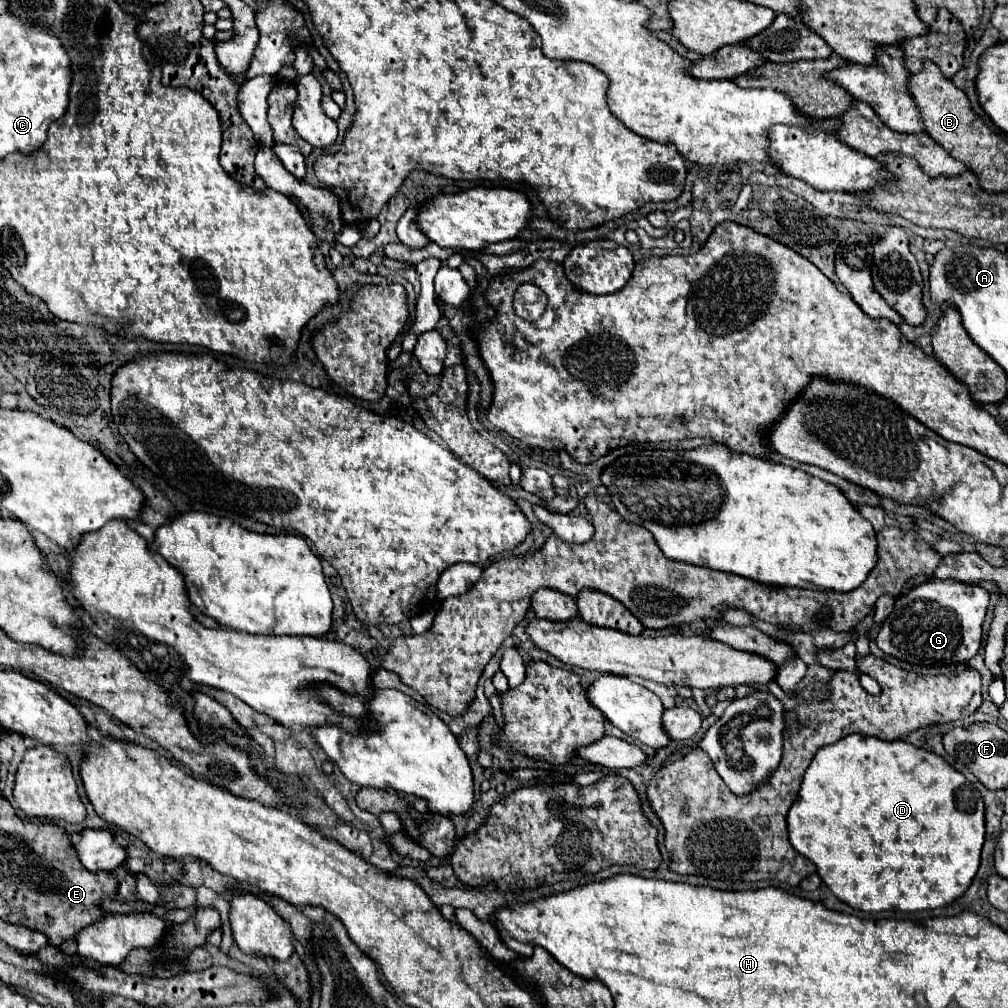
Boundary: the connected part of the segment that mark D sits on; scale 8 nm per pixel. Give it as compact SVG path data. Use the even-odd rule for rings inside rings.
M850 734L848 738L842 738L840 742L824 746L816 752L816 756L812 758L812 762L802 778L798 798L794 800L792 808L788 810L786 822L788 822L790 844L802 856L806 856L808 860L812 860L816 864L818 874L820 874L822 882L830 888L830 892L838 900L846 902L848 906L864 910L864 912L880 912L880 910L888 910L888 908L898 908L902 912L916 912L916 910L932 910L932 908L952 904L970 886L970 882L980 866L980 850L984 844L982 796L960 772L956 772L942 756L936 756L930 750L912 746L902 740L886 742L886 740L880 740L874 736L862 736L862 734Z

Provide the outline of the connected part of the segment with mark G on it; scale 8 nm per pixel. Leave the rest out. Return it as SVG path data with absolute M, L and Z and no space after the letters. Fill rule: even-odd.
M932 578L932 582L924 582L896 600L894 610L890 612L890 616L884 620L884 624L880 626L880 630L876 634L876 644L884 654L910 662L910 664L918 664L918 666L964 664L966 660L976 656L976 652L980 648L986 606L988 606L988 592L982 586L964 584L964 582L956 582L956 580Z

